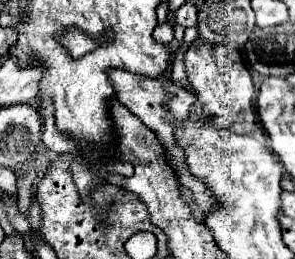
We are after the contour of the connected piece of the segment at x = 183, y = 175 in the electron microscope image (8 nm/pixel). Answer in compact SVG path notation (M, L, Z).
M111 69L109 71L109 79L117 91L117 97L119 101L131 111L135 113L153 133L155 137L159 139L159 143L167 149L167 155L169 155L169 163L175 167L177 175L179 175L179 181L191 191L191 199L195 201L195 205L201 209L201 219L205 221L207 213L215 207L215 199L213 195L209 193L209 187L197 179L197 177L191 177L189 173L189 167L187 167L187 161L185 161L185 151L179 147L177 139L175 139L175 125L177 123L183 123L189 115L189 107L195 103L193 95L183 89L183 87L177 87L175 83L171 83L169 79L161 77L161 79L143 79L141 75L135 75L135 73L129 73L129 71L117 71L117 69Z

